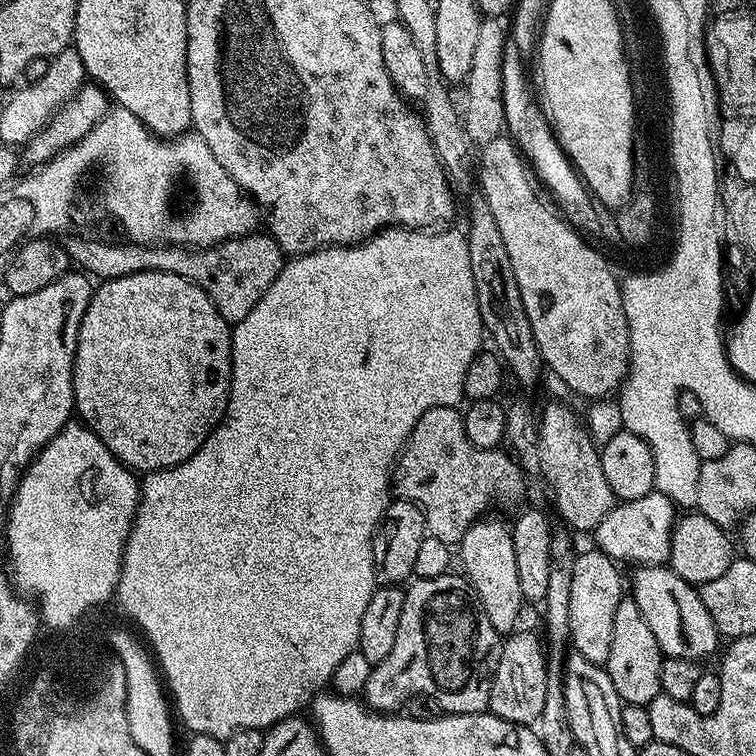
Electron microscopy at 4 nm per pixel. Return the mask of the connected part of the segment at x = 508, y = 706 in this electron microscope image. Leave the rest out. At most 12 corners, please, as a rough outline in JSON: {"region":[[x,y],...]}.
{"region":[[523,630],[500,645],[487,711],[535,725],[546,648]]}

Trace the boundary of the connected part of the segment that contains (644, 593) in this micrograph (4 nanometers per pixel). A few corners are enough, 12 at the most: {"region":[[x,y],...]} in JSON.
{"region":[[640,566],[630,598],[665,657],[704,662],[722,637],[699,591]]}

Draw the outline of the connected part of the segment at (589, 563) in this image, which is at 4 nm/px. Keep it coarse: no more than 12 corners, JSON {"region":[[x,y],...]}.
{"region":[[599,550],[573,562],[569,638],[604,666],[625,595],[617,561]]}

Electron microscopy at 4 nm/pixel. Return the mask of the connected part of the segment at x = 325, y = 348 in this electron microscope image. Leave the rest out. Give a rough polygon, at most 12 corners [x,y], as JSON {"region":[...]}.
{"region":[[468,237],[289,259],[223,421],[139,481],[115,599],[189,733],[359,649]]}

